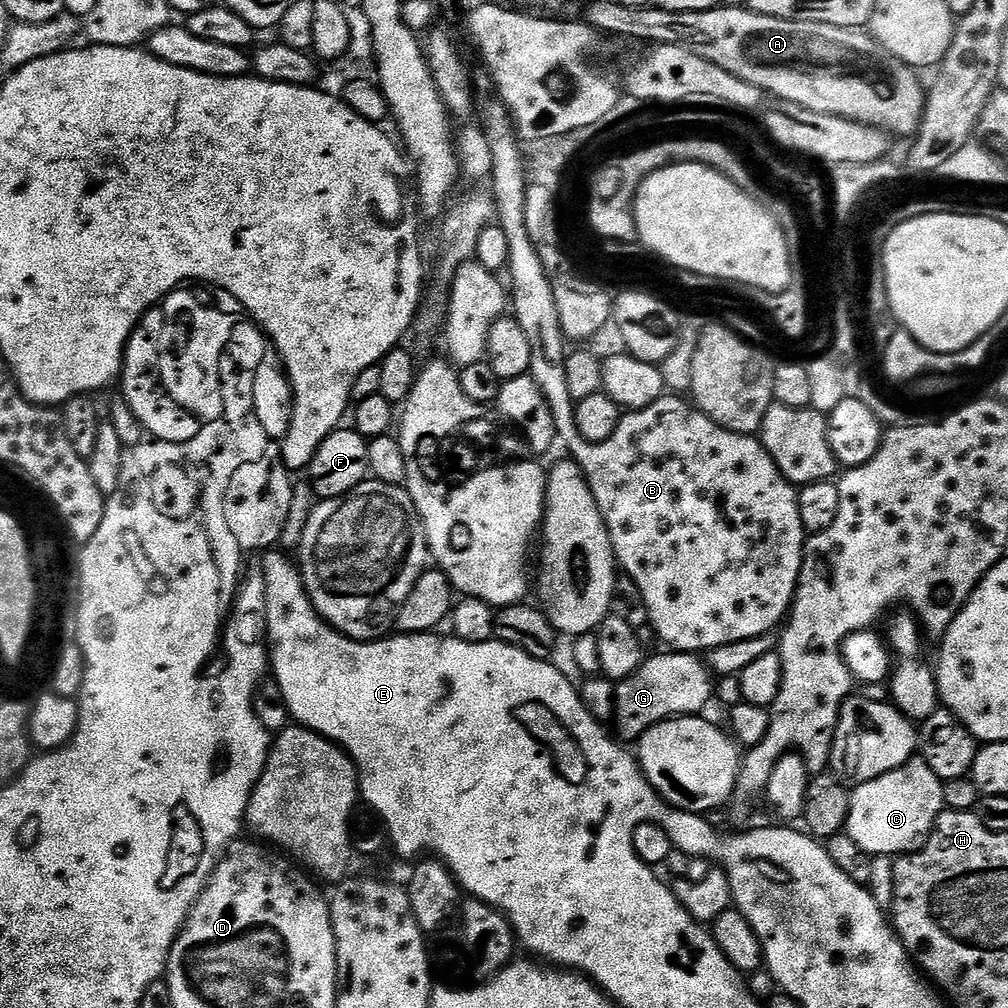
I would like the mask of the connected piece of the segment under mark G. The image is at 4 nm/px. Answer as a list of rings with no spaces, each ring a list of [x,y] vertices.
[[[664,650],[661,656],[649,655],[637,672],[616,684],[614,725],[625,741],[636,742],[650,726],[673,716],[703,713],[713,700],[714,676],[707,663],[696,654]]]

